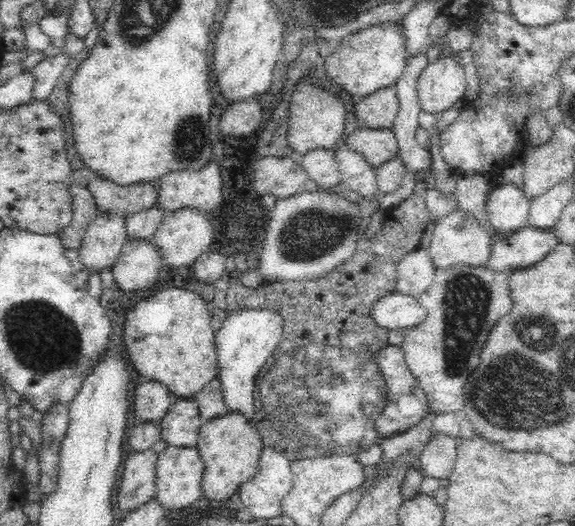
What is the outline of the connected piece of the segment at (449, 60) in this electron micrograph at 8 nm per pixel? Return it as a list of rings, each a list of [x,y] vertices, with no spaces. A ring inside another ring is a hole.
[[[453,51],[429,63],[417,83],[421,109],[429,112],[440,113],[453,107],[466,91],[465,68]]]

